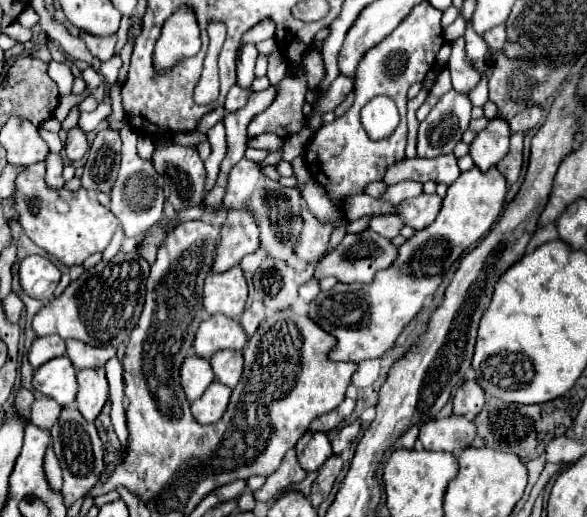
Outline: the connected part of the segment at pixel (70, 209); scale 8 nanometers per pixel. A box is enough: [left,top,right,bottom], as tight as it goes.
[16,162,118,266]

